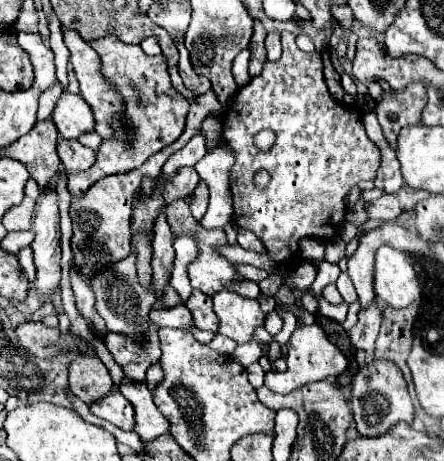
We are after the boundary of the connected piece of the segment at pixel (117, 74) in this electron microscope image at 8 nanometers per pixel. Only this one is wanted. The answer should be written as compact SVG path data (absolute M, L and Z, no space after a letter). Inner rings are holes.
M114 35L102 37L98 41L92 41L90 47L100 55L104 77L116 85L116 89L122 93L126 101L126 113L114 117L112 125L118 131L120 139L104 141L98 149L96 163L82 173L74 173L68 177L68 193L72 197L82 195L92 183L96 183L102 177L116 175L116 173L128 173L136 167L140 167L148 157L162 151L164 147L172 145L184 131L184 121L188 115L188 99L182 97L170 83L170 75L166 69L164 55L148 57L140 45L126 45ZM138 91L140 91L140 105L138 105Z

